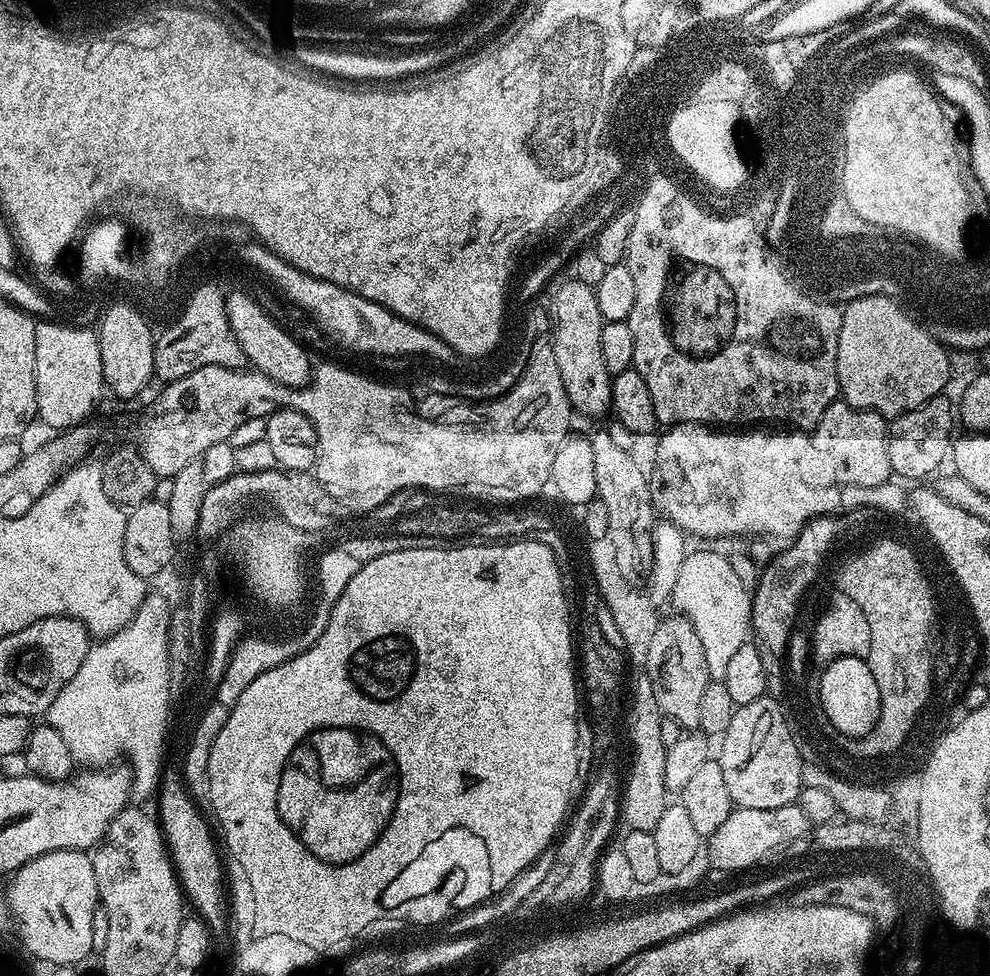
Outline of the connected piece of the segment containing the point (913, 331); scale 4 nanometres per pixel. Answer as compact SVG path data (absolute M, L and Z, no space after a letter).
M864 296L860 300L849 300L842 308L842 330L838 334L836 373L840 396L850 406L876 412L885 418L900 416L922 406L922 402L930 402L930 398L941 395L952 372L952 364L948 361L949 349L898 305L895 299L886 296Z

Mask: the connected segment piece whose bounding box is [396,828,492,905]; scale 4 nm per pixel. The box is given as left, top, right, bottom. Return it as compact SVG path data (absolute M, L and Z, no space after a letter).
M444 828L444 836L428 836L428 844L420 844L420 852L412 852L412 860L404 860L404 868L396 868L396 876L448 876L448 882L452 884L452 892L456 892L456 898L470 892L470 902L476 905L489 901L490 878L492 876L492 860L486 860L490 856L488 850L484 850L484 836L476 836L476 828Z

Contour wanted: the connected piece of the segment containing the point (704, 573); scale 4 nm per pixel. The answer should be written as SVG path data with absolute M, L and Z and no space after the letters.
M689 551L682 562L682 570L678 570L678 582L674 582L670 604L694 626L698 638L702 638L709 677L723 678L730 657L738 646L750 640L752 597L749 585L748 588L744 585L735 566L722 553Z

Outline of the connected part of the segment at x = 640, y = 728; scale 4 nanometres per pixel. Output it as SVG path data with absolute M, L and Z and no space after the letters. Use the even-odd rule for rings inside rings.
M641 678L636 684L636 697L630 700L630 722L632 718L632 769L626 772L622 784L622 820L631 830L652 832L662 818L662 810L670 803L666 786L666 754L668 749L662 742L662 717L658 702L654 702L652 682Z

